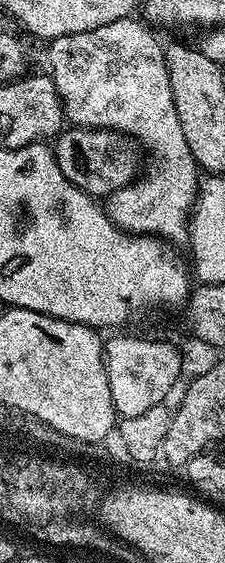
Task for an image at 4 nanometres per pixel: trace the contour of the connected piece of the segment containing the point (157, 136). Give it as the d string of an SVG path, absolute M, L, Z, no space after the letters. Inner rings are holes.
M132 16L119 19L115 23L107 23L103 27L95 27L91 31L79 31L75 35L63 35L54 41L48 42L49 49L49 69L48 76L53 78L57 93L61 96L61 105L65 109L65 120L70 126L84 127L86 129L117 129L119 132L134 138L142 150L147 154L147 173L138 176L127 187L115 191L107 199L107 212L113 224L118 225L125 233L134 235L144 235L146 237L160 237L166 243L184 242L189 236L189 222L191 220L191 210L197 204L197 190L199 188L199 166L191 155L191 147L187 147L187 139L183 139L183 127L179 127L179 111L175 111L175 99L171 99L171 79L169 78L169 67L165 60L165 50L162 42L157 42L157 37L152 28L144 20L133 21Z

